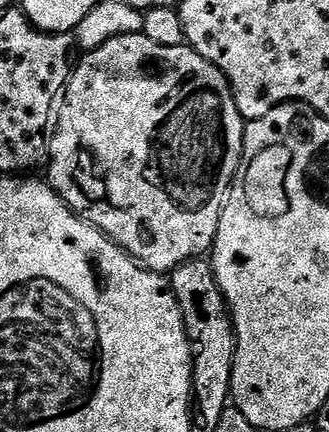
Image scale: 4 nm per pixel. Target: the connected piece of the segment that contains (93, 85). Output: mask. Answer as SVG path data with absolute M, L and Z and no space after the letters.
M144 34L112 37L112 41L104 41L100 49L87 51L81 58L79 63L77 60L69 79L66 80L64 94L56 111L56 122L48 139L50 188L74 210L75 215L89 221L96 230L105 233L117 247L123 247L135 261L142 264L146 270L155 271L157 275L166 275L184 261L205 256L214 246L222 207L227 201L230 188L234 186L234 179L238 176L238 166L242 164L246 123L240 109L236 109L230 83L220 73L220 69L216 69L216 65L200 57L200 53L193 51L190 46L160 45Z

